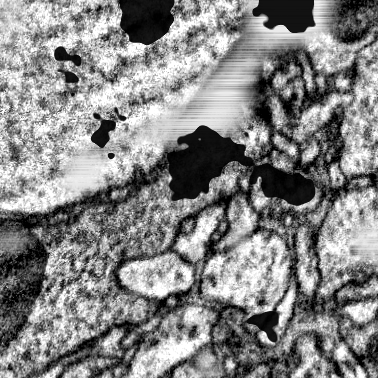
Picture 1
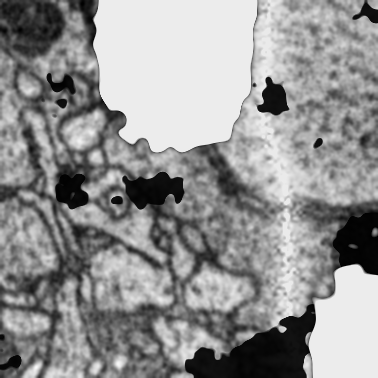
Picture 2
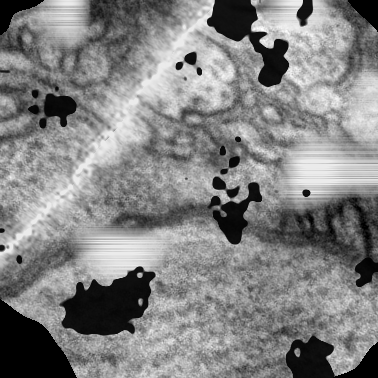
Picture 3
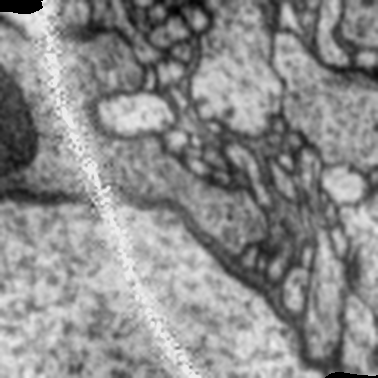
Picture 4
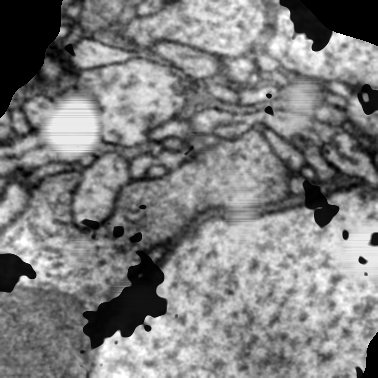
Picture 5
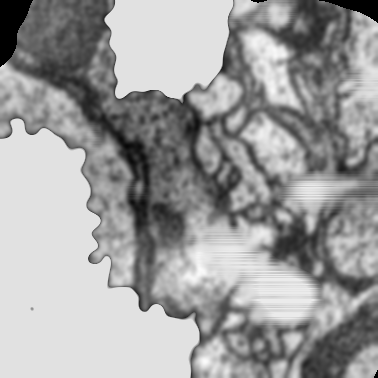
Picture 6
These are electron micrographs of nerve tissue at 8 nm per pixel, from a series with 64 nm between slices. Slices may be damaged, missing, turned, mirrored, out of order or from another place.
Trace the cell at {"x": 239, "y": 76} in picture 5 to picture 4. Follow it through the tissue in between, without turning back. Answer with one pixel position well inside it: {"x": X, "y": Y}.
{"x": 344, "y": 184}

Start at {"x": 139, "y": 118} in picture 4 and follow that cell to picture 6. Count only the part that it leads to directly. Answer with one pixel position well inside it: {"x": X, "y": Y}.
{"x": 211, "y": 93}

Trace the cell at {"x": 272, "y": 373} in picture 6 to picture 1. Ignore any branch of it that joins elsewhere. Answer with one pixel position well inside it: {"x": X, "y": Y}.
{"x": 342, "y": 80}

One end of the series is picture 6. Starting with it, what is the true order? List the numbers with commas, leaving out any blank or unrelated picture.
6, 2, 1, 5, 3, 4

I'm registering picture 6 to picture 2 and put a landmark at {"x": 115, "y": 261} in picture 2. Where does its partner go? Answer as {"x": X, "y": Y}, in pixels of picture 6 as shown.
{"x": 285, "y": 169}

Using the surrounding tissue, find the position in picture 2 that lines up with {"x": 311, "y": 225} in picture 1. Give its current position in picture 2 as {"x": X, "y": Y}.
{"x": 67, "y": 234}

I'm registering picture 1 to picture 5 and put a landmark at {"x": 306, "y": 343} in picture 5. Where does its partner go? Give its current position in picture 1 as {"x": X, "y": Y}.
{"x": 93, "y": 20}

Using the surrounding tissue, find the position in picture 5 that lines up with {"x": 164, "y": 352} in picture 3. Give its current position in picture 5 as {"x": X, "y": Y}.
{"x": 246, "y": 352}

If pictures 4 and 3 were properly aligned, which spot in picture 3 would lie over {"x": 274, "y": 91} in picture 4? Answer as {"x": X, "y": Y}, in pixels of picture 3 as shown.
{"x": 221, "y": 58}

